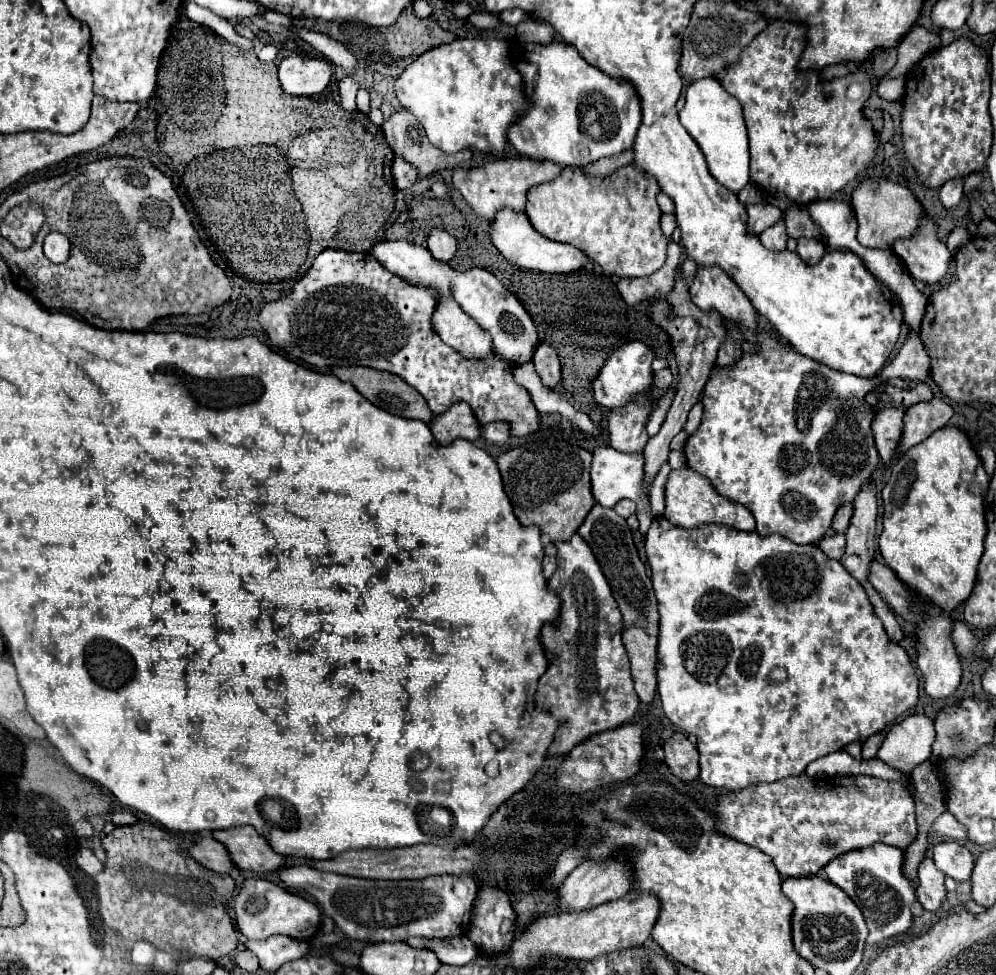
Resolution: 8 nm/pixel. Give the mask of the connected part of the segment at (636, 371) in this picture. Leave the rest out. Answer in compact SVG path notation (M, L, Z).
M630 341L624 347L618 347L610 357L604 367L600 367L600 375L592 381L592 399L594 403L606 407L606 409L616 409L628 403L636 393L648 391L652 383L652 361L654 361L654 351L644 345L642 341Z

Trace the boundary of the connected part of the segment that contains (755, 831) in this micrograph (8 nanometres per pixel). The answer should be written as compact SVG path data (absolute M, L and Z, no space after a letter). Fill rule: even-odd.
M800 775L800 779L782 779L780 783L760 783L760 787L720 793L716 797L716 805L710 805L708 811L716 817L714 829L718 833L766 853L782 877L816 875L838 855L864 849L874 843L906 849L916 837L915 804L909 788L900 781L884 781L868 775L826 779L808 779L808 775Z

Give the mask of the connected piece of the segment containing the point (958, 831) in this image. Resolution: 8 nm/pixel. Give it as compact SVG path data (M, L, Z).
M946 811L938 817L938 833L946 835L946 837L952 837L956 841L968 841L968 835L966 835L964 827L954 819L954 815L950 811Z

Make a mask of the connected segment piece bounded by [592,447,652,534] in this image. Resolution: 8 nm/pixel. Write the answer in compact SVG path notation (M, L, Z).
M596 447L594 461L592 461L592 493L594 499L604 507L614 507L622 499L632 499L636 503L639 531L646 534L652 523L650 499L648 499L648 485L644 481L644 455L620 453L612 447Z

